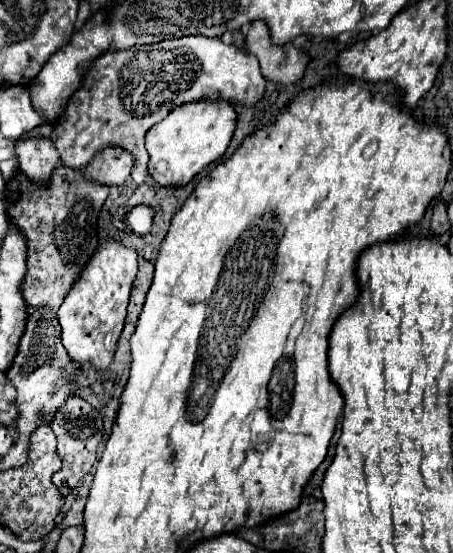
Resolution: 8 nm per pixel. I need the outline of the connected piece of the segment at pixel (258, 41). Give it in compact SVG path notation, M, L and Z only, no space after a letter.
M263 22L251 24L245 38L245 50L259 58L263 76L281 86L295 84L303 76L307 66L307 56L297 48L275 46Z

